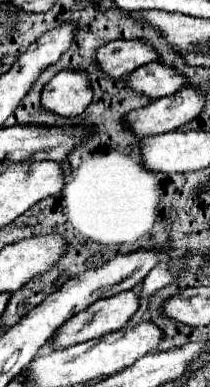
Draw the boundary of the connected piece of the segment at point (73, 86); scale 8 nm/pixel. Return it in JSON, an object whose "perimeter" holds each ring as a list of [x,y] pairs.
{"perimeter":[[[63,69],[59,71],[41,93],[43,107],[65,117],[75,117],[87,109],[91,103],[93,91],[89,85],[89,77],[81,69]]]}

